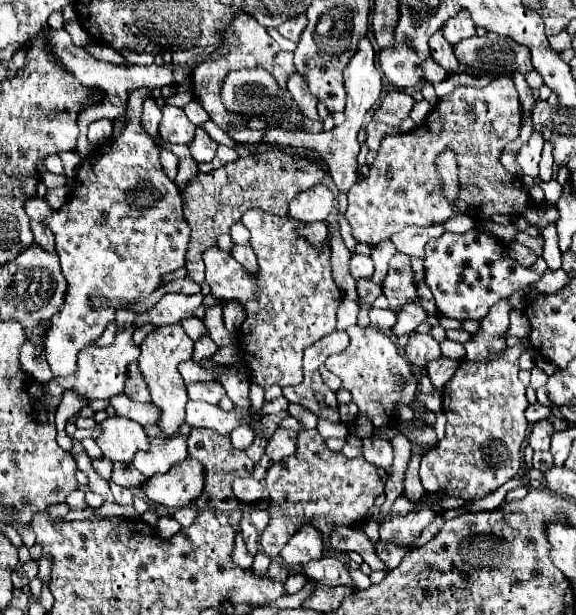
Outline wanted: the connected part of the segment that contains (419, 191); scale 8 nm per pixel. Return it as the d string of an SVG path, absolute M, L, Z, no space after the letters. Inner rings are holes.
M498 76L482 90L456 88L450 96L440 99L420 128L408 134L386 134L368 178L358 180L358 184L348 190L346 218L356 242L376 246L406 226L432 226L456 216L452 204L440 196L440 182L434 172L434 156L442 152L442 148L456 148L458 154L462 186L456 204L458 214L478 220L492 218L494 214L526 214L540 230L556 222L556 208L550 206L542 214L534 212L522 180L500 166L498 158L502 148L520 134L520 118L520 100L512 76ZM500 104L508 104L508 108L498 110L496 106Z

